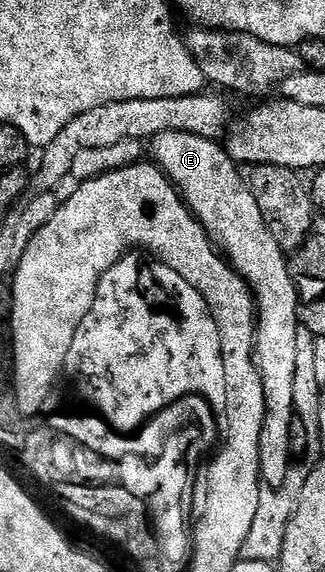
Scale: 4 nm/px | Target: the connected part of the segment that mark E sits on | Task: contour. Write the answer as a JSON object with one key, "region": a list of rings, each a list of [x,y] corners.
{"region":[[[162,133],[153,139],[154,162],[159,166],[173,186],[180,191],[196,221],[203,226],[212,245],[228,259],[240,277],[243,278],[256,303],[256,344],[254,357],[256,370],[260,373],[262,388],[266,396],[266,416],[262,424],[262,436],[258,440],[258,456],[260,457],[260,477],[263,485],[268,488],[280,488],[288,478],[288,465],[294,462],[290,452],[290,420],[294,416],[294,363],[298,348],[296,335],[298,333],[298,295],[296,285],[288,271],[289,259],[286,252],[274,240],[266,220],[262,216],[262,208],[258,208],[258,200],[250,196],[250,188],[246,188],[244,178],[240,175],[240,166],[233,162],[227,150],[215,139],[194,136],[193,133]]]}

